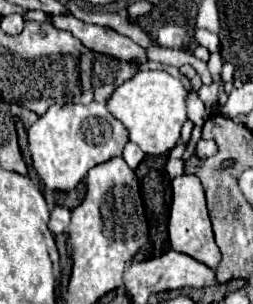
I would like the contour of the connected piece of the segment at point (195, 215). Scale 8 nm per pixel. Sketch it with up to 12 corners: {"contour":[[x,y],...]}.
{"contour":[[172,180],[168,236],[212,270],[214,242],[202,184]]}

